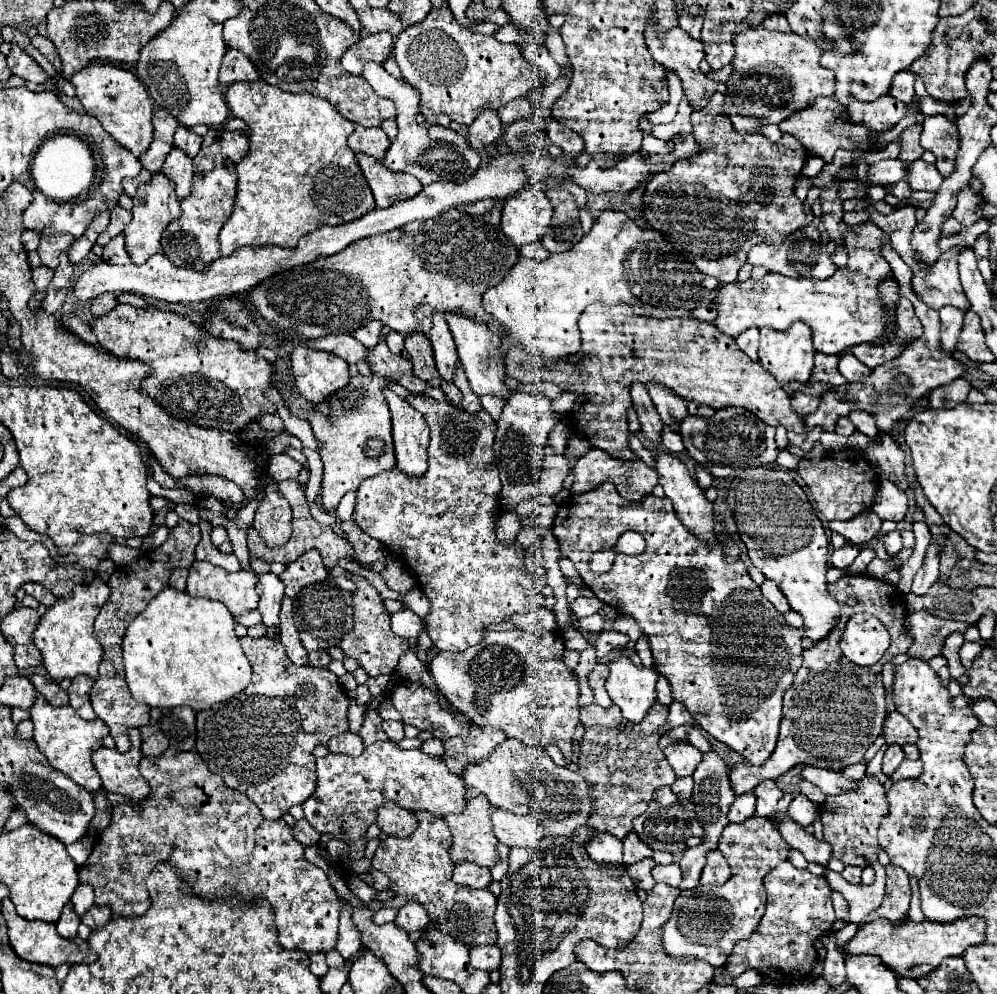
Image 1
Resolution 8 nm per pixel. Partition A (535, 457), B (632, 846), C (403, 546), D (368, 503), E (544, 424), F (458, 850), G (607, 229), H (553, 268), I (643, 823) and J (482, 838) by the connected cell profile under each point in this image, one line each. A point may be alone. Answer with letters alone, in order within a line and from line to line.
A E
B
C D
F J
G H
I

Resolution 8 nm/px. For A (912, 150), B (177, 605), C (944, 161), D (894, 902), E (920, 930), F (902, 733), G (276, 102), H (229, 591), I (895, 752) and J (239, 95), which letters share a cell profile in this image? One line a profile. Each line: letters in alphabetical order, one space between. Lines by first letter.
A
B
C
D
E
F
G J
H
I

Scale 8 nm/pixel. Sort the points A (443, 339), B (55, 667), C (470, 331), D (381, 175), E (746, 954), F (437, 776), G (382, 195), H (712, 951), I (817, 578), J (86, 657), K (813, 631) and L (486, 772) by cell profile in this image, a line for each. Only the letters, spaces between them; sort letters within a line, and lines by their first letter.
A
B J
C
D G
E
F
H
I K
L

